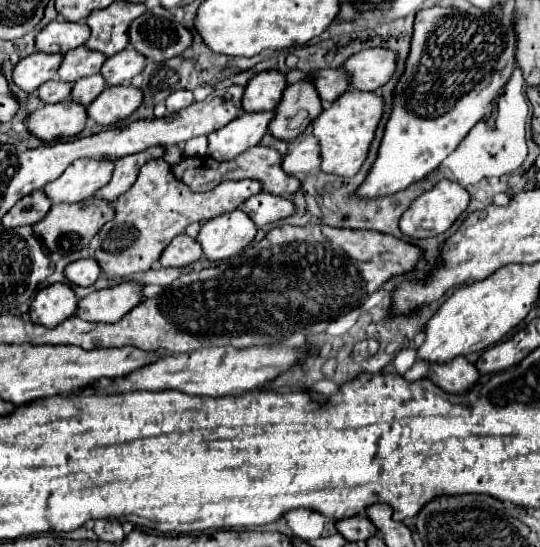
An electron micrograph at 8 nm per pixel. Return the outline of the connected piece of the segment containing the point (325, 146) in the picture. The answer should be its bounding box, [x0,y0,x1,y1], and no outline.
[312,89,382,177]

